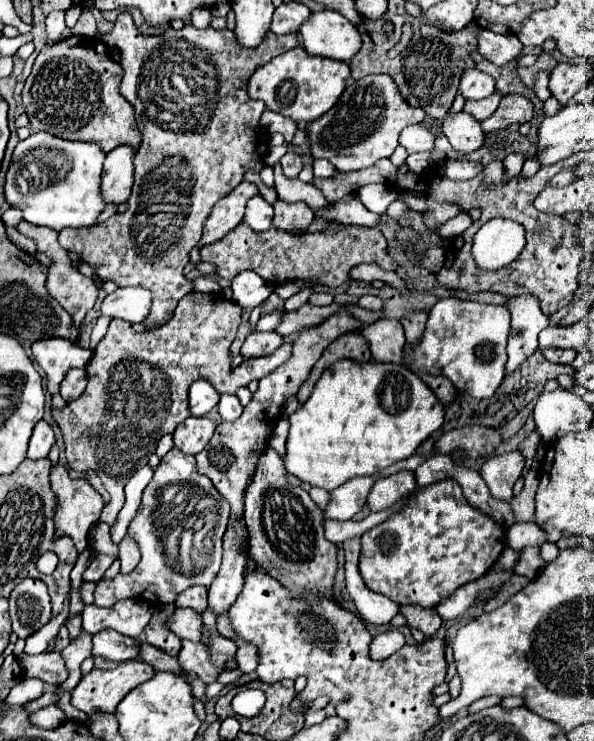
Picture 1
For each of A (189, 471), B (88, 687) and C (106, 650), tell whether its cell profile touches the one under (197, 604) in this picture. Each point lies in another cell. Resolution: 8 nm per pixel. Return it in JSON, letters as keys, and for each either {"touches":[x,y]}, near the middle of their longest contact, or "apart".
{"A":{"touches":[188,587]},"B":"apart","C":"apart"}

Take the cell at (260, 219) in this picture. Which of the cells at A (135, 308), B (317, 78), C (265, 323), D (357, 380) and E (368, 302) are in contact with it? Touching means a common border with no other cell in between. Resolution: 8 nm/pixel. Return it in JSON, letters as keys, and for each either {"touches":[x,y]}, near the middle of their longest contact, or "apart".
{"A":"apart","B":"apart","C":"apart","D":"apart","E":"apart"}

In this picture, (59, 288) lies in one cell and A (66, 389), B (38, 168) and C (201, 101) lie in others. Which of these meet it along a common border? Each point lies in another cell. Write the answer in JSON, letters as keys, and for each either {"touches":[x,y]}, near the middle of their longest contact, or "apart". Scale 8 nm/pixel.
{"A":"apart","B":{"touches":[40,226]},"C":{"touches":[61,245]}}

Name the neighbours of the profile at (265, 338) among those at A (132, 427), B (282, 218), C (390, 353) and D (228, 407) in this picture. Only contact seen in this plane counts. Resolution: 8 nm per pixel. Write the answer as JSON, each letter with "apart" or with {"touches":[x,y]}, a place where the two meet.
{"A":{"touches":[264,355]},"B":"apart","C":"apart","D":"apart"}

